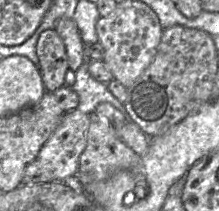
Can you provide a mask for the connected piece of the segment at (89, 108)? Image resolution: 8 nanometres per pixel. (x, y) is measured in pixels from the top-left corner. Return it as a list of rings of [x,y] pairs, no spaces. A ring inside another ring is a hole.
[[[87,56],[81,66],[72,72],[69,70],[66,83],[79,97],[78,109],[86,114],[92,114],[96,111],[100,103],[107,102],[112,104],[118,110],[123,111],[126,117],[130,119],[124,103],[120,102],[108,89],[107,84],[95,80],[89,73],[88,63],[90,57]]]

